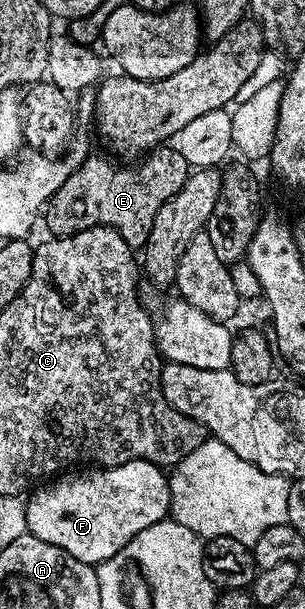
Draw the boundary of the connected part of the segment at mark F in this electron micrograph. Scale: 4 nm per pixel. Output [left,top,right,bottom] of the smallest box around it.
[24,458,172,564]

